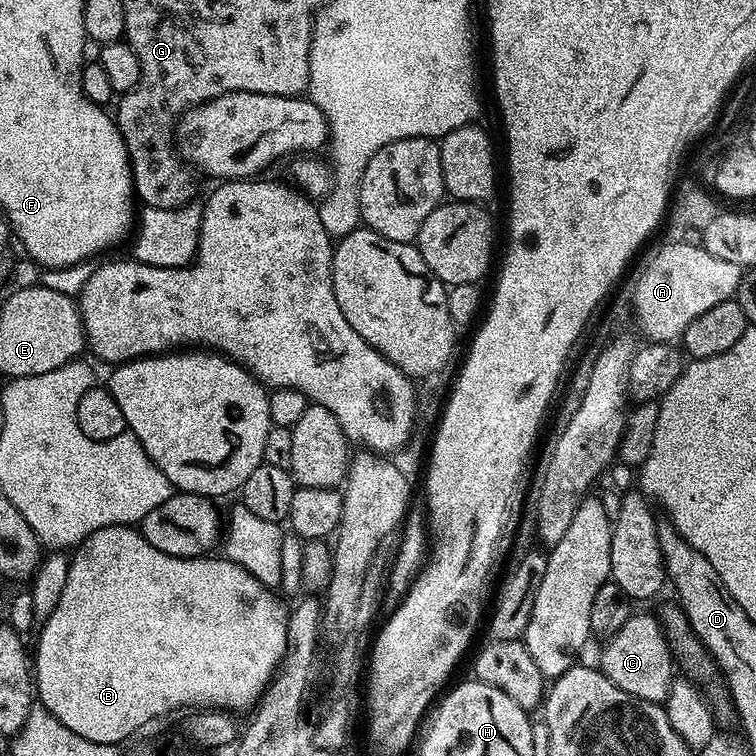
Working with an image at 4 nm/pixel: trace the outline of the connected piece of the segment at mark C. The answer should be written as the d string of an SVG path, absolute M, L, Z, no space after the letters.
M639 612L629 616L622 627L605 639L608 641L600 652L598 667L606 678L610 678L610 682L614 682L614 686L618 686L618 690L626 690L626 694L639 700L663 705L674 679L672 651L659 619L655 615L647 616Z

